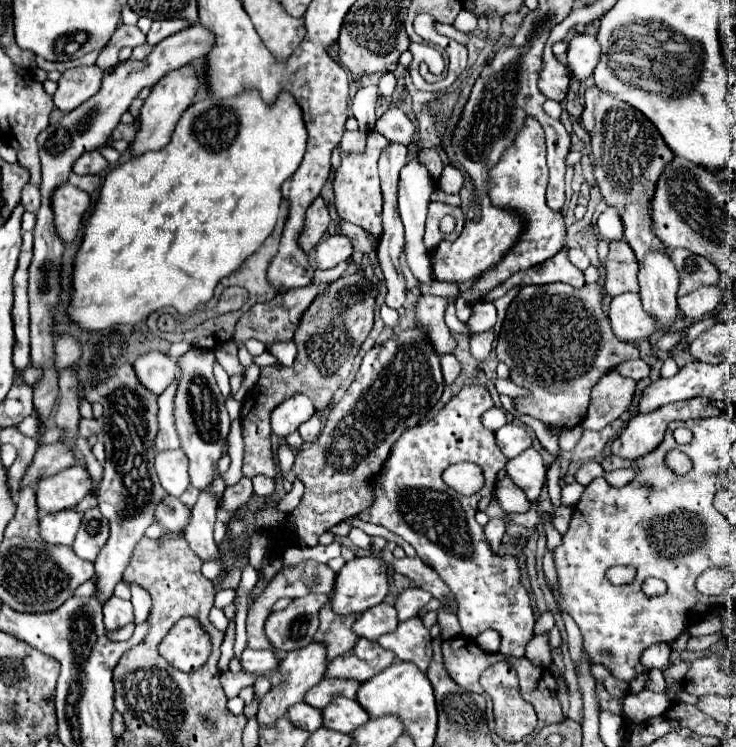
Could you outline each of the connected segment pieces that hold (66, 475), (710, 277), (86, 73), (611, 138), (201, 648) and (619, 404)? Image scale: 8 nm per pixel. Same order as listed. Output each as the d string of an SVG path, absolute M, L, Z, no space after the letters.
M71 466L37 484L37 508L43 514L61 512L79 504L89 492L91 480L87 470L83 466Z
M673 250L671 260L679 272L679 296L689 294L701 286L717 286L719 270L711 266L703 256L691 254L689 250Z
M79 66L69 68L61 74L59 88L53 96L53 104L63 114L77 108L81 102L99 92L103 72L97 66Z
M591 86L585 92L585 108L581 114L581 124L591 134L591 146L595 156L595 178L601 196L607 206L619 210L625 240L635 252L637 260L643 262L645 254L651 250L657 252L667 250L651 230L651 198L655 194L655 186L663 168L667 166L667 162L673 160L673 152L663 142L657 128L639 110L635 110L623 100L603 94L597 86Z
M181 618L159 644L159 654L173 668L191 672L199 670L207 662L211 654L211 642L207 634L199 630L195 618Z
M615 370L607 372L591 392L591 402L581 428L601 430L615 422L633 402L637 382L623 378Z

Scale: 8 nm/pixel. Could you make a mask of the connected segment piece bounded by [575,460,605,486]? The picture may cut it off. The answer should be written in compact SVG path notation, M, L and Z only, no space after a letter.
M591 460L591 462L585 462L579 470L577 470L577 474L575 474L575 480L581 484L581 486L587 486L593 478L597 478L597 476L603 476L605 472L603 472L603 468L601 468L601 464L599 462L595 462L595 460Z

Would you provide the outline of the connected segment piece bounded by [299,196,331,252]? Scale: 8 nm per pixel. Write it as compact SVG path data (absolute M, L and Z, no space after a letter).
M317 196L313 200L313 204L307 208L307 218L305 218L305 230L299 238L299 244L305 252L313 250L319 240L323 238L323 234L327 232L329 228L329 222L331 222L331 216L329 216L329 210L327 210L327 204L323 202L321 196Z

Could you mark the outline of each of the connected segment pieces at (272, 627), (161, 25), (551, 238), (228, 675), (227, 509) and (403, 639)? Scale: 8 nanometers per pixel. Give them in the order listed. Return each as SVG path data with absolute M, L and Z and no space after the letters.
M307 594L305 598L295 598L287 608L273 612L265 622L265 636L271 646L289 652L311 644L319 628L319 610L327 600L327 594Z
M183 20L153 22L153 26L151 26L149 34L147 34L147 42L149 42L151 46L155 46L155 44L161 42L163 38L167 38L167 36L171 36L171 34L175 34L175 32L179 32L179 30L183 30L183 28L187 28L187 26L191 26L191 24L189 24L189 22L183 22Z
M527 118L523 130L517 134L513 146L507 152L503 152L503 158L499 160L499 164L495 164L491 168L491 184L489 184L491 202L495 202L495 206L511 208L511 210L523 214L525 234L519 240L519 244L515 244L515 248L511 252L507 252L507 258L503 258L503 262L499 262L499 266L487 270L487 274L483 274L473 284L471 290L459 294L467 302L475 302L477 296L483 296L491 288L503 284L511 274L527 270L531 266L539 266L565 248L567 240L565 240L563 214L553 212L545 204L545 190L547 190L547 178L549 178L549 168L547 168L545 156L547 156L547 150L545 150L543 128L539 126L539 122L535 118Z
M223 672L221 674L221 686L227 694L227 698L233 698L239 694L241 688L245 686L253 686L257 680L257 674L233 674L233 672Z
M242 477L235 486L227 487L223 494L223 501L217 510L217 520L214 527L214 540L219 545L227 531L227 523L241 506L245 505L253 496L252 480Z
M419 616L401 622L397 630L383 634L383 638L379 638L377 642L383 648L391 650L397 660L413 662L421 672L427 672L427 666L431 662L431 636Z

